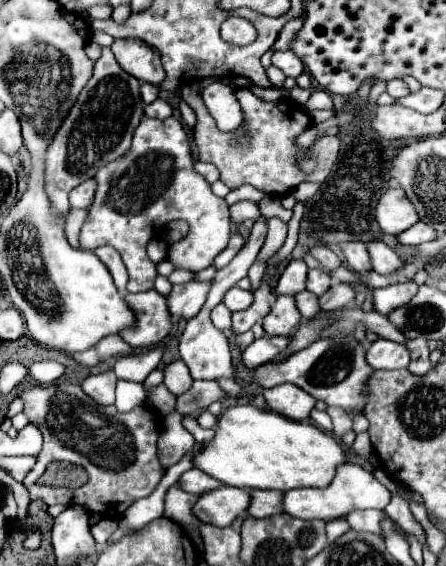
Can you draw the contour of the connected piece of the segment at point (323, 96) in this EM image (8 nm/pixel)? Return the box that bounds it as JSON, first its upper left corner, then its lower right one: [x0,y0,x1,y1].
[305,90,333,112]

